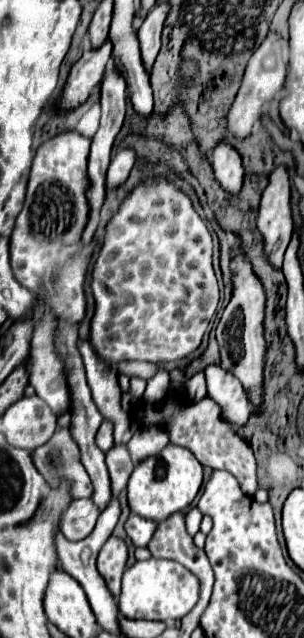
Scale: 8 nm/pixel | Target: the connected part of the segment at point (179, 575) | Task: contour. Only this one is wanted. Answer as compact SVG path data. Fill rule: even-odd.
M148 558L124 572L120 612L132 620L182 620L200 600L200 580L174 560Z

